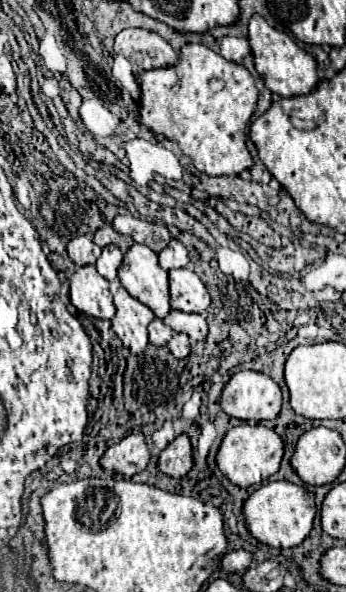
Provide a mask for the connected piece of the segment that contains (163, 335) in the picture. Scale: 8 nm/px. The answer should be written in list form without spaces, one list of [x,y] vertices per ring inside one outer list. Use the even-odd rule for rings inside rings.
[[[154,317],[152,323],[148,325],[148,333],[150,333],[150,343],[160,347],[160,345],[166,345],[170,341],[170,337],[172,337],[174,331],[162,319]]]

